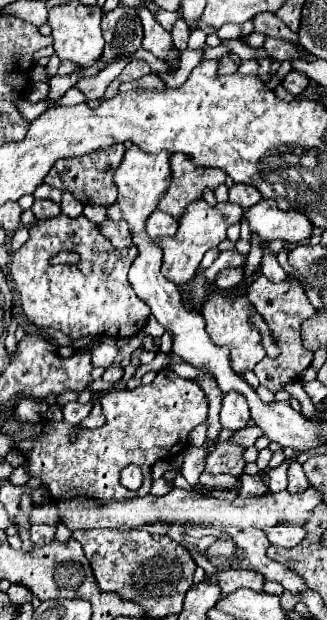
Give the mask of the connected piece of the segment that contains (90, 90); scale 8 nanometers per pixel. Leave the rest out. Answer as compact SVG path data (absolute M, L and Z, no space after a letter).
M120 60L114 64L108 64L102 72L98 72L96 76L90 78L80 78L76 88L78 88L86 96L87 100L100 100L104 96L104 90L108 88L108 84L122 72L122 68L128 64L128 60Z

